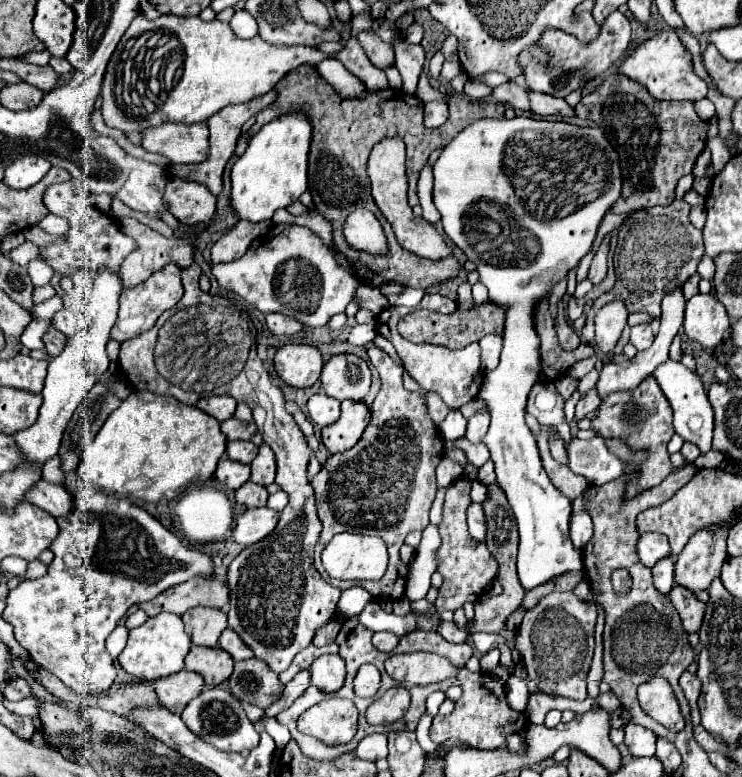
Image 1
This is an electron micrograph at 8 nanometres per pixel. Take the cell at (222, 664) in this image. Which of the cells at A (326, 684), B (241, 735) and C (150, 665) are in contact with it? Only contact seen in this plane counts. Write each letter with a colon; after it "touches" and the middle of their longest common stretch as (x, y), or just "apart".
A: apart
B: touches (215, 685)
C: touches (186, 656)

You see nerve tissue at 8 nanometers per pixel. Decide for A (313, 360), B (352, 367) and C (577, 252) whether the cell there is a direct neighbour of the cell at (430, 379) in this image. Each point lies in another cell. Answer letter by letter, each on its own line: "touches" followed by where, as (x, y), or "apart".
A: apart
B: apart
C: touches (481, 385)

